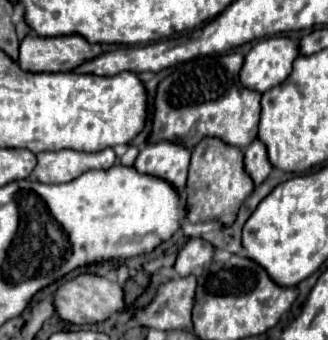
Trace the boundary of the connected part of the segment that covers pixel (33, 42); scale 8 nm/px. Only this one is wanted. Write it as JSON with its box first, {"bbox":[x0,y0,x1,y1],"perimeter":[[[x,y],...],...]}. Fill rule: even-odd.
{"bbox":[18,34,102,72],"perimeter":[[[28,34],[20,42],[18,66],[26,72],[68,72],[102,52],[100,44],[88,44],[80,34],[42,38]]]}

